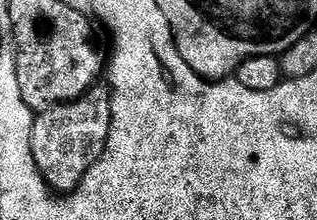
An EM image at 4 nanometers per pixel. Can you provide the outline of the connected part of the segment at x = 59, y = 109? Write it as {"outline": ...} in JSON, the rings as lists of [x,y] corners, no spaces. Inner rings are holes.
{"outline":[[[98,83],[77,101],[38,112],[33,118],[33,158],[50,190],[58,195],[72,193],[85,178],[86,171],[103,155],[115,108],[114,94],[110,90],[108,93],[103,86],[104,84]]]}

